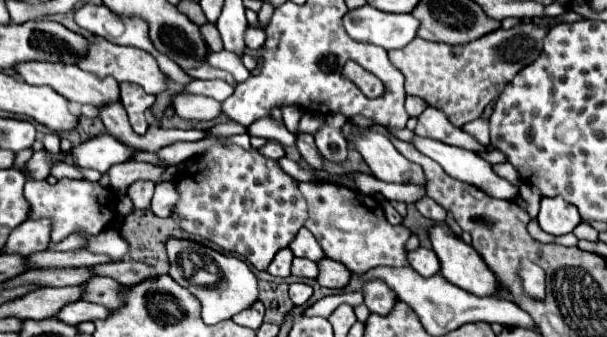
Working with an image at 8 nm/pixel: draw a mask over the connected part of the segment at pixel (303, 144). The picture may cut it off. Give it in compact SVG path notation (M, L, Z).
M300 133L298 135L298 141L296 141L296 147L298 147L302 159L308 163L308 167L312 167L316 171L322 169L322 157L320 157L316 145L314 145L314 135Z

